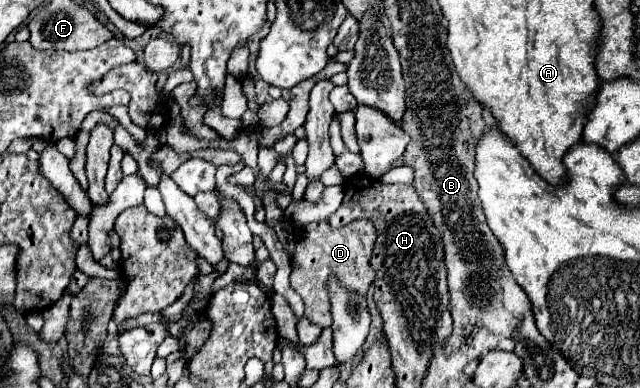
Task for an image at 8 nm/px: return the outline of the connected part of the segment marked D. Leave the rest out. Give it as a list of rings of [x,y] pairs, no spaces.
[[[355,220],[343,228],[331,228],[327,222],[309,222],[301,226],[291,258],[291,288],[303,298],[305,314],[315,324],[331,324],[331,304],[327,294],[327,278],[333,276],[343,288],[365,294],[375,280],[375,270],[369,264],[375,246],[375,228],[371,220]]]

